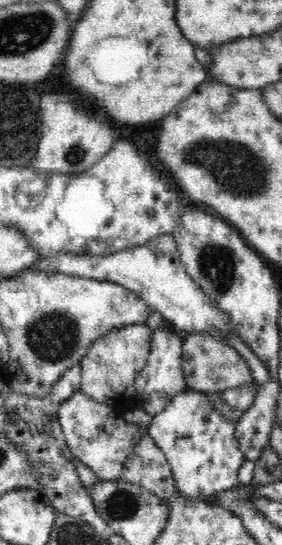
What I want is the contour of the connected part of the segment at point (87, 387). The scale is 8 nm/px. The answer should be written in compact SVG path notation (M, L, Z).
M129 324L111 330L95 340L89 352L80 361L82 381L80 390L96 402L114 406L123 398L131 398L136 391L136 378L147 364L150 354L151 334L146 324Z

